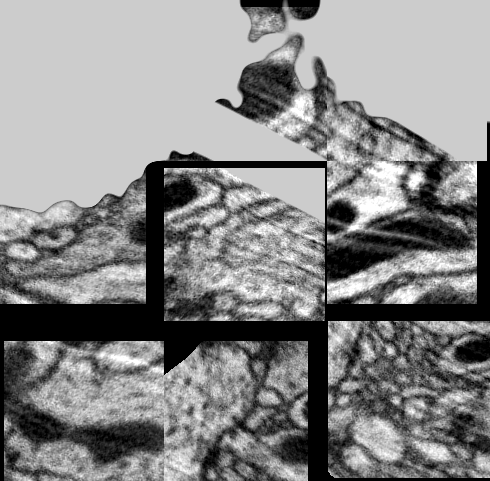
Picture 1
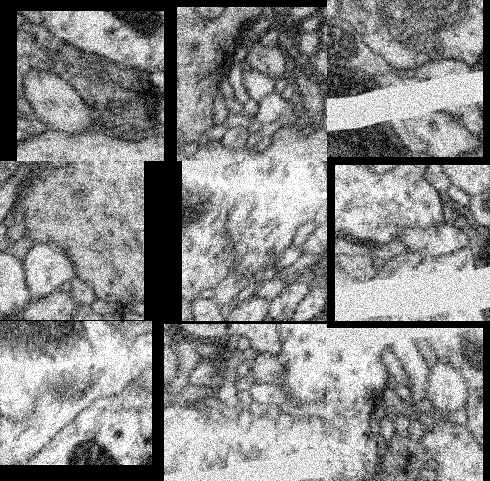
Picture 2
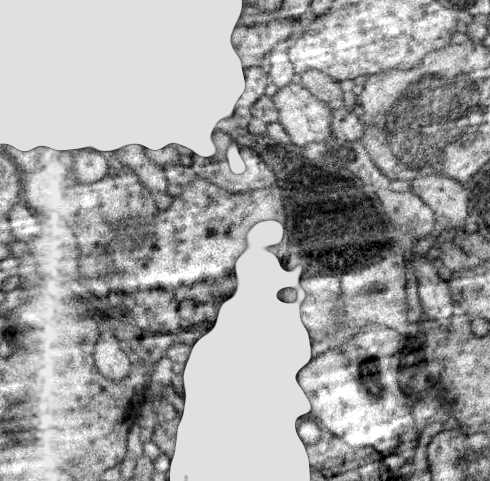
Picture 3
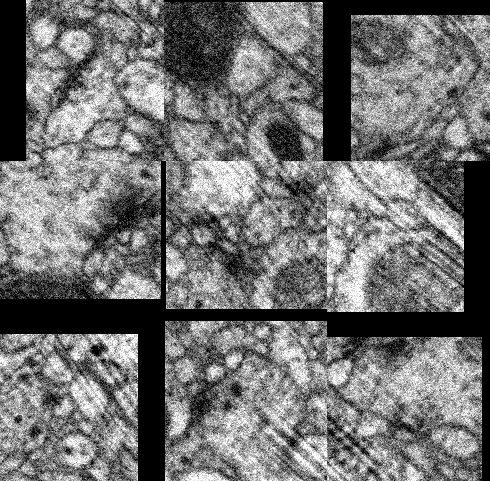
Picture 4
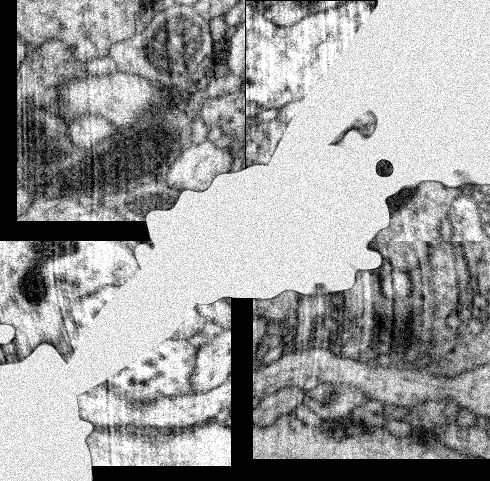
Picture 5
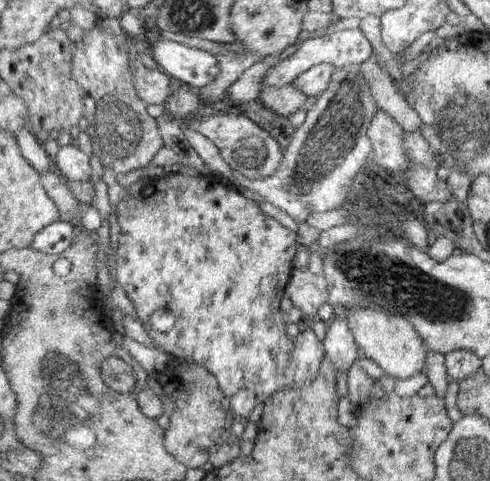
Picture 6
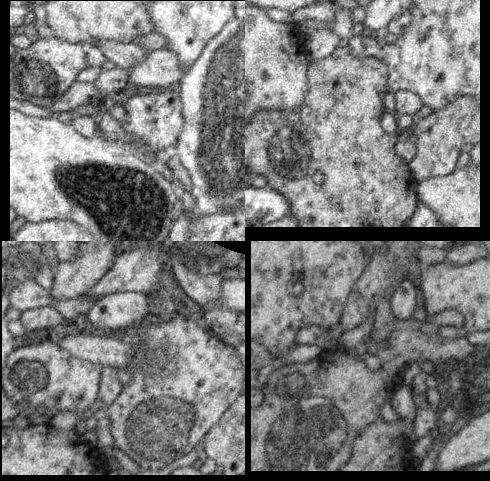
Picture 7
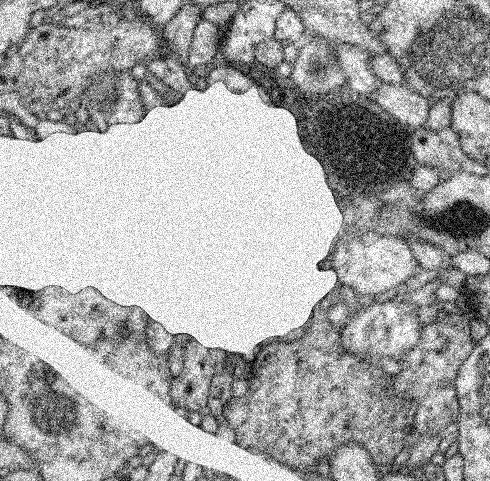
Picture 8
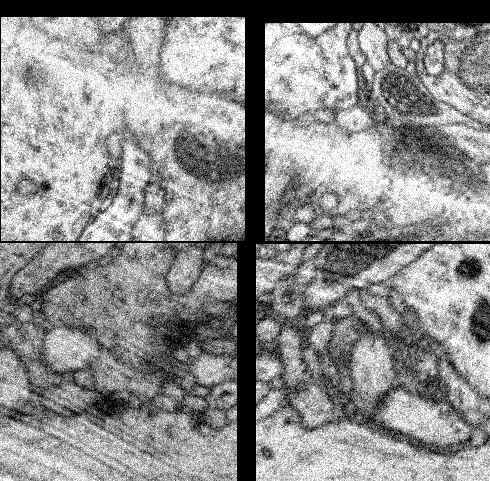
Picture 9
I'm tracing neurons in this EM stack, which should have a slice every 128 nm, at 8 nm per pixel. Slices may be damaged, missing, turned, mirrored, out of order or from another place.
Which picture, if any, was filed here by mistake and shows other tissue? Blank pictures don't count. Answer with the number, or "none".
1

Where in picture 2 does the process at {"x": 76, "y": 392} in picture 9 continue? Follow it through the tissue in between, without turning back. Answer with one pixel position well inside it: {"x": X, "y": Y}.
{"x": 49, "y": 315}

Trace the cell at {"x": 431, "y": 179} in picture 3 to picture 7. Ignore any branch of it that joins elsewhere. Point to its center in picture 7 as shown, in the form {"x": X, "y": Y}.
{"x": 38, "y": 74}

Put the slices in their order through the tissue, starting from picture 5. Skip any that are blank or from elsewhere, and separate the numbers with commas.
5, 9, 2, 3, 4, 8, 6, 7

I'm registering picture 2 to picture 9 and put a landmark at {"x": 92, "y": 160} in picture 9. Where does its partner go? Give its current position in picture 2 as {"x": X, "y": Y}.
{"x": 364, "y": 363}

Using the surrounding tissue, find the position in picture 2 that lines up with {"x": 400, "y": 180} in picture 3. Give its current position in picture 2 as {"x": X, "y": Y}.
{"x": 406, "y": 66}

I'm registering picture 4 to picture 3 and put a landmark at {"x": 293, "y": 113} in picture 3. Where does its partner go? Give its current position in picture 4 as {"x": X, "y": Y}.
{"x": 110, "y": 159}

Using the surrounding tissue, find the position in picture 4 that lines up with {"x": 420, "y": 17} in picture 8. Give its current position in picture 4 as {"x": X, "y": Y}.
{"x": 380, "y": 266}

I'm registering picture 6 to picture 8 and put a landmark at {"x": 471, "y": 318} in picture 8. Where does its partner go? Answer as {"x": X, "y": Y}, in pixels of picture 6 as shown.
{"x": 447, "y": 408}

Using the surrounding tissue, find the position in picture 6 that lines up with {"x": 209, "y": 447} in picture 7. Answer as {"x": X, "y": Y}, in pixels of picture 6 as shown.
{"x": 67, "y": 115}

